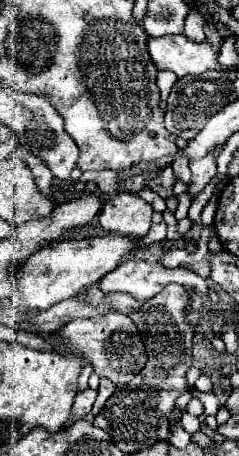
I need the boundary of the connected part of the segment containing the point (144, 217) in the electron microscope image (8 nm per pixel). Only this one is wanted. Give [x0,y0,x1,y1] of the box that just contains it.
[98,192,154,238]

